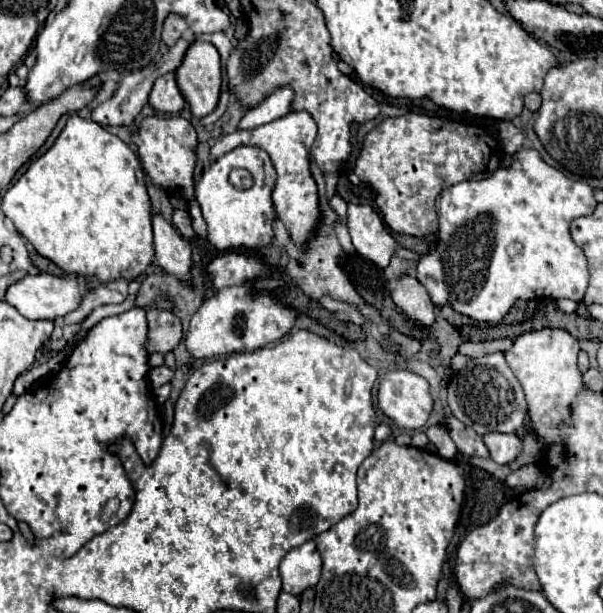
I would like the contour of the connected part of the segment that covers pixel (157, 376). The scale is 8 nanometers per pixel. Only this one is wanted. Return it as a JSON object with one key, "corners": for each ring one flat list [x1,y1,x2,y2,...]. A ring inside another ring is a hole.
{"corners":[[158,366,158,368,152,368,152,370,148,372,148,380,150,380,152,388,160,388,162,384,170,382,172,376,174,376,174,372,172,372,168,366]]}

